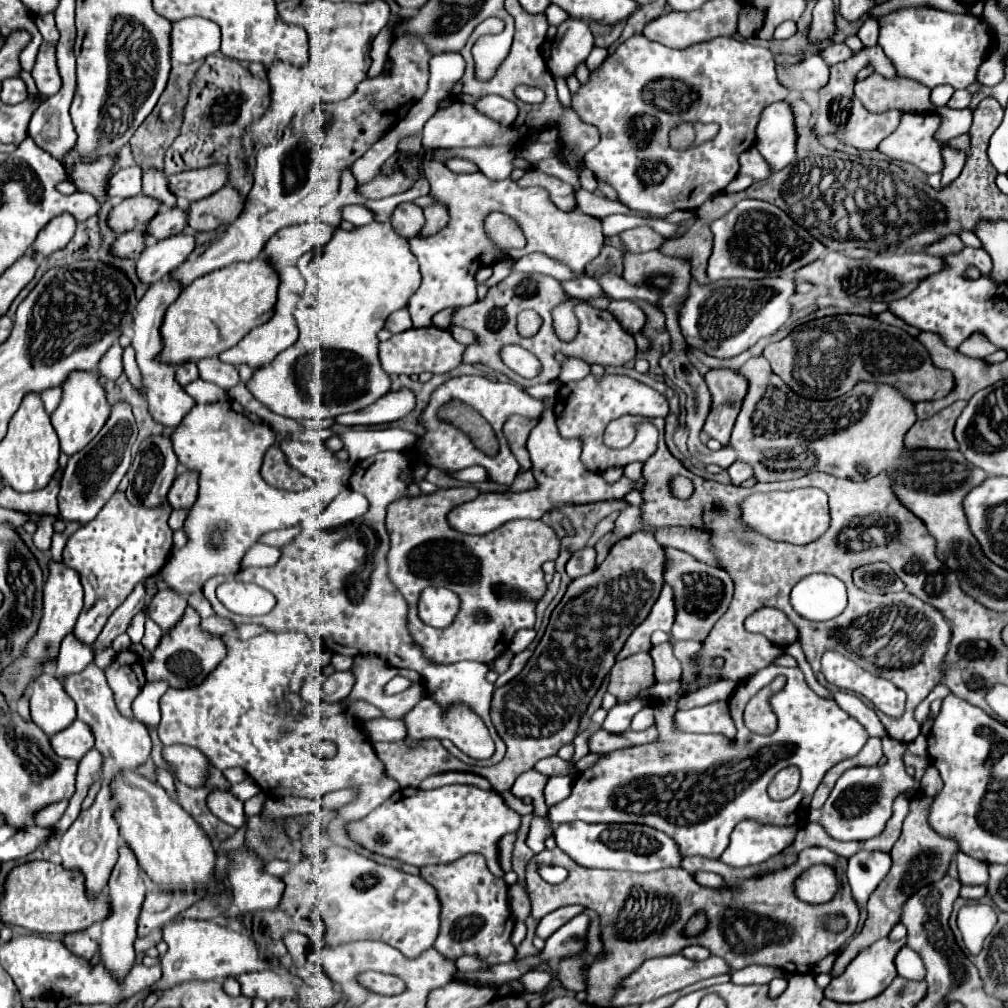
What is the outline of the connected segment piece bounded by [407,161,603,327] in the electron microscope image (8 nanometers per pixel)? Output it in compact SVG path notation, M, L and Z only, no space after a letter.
M425 161L425 179L431 183L431 195L435 199L443 199L451 211L449 225L435 233L435 235L417 235L409 241L411 253L419 259L421 267L421 287L409 299L409 315L413 327L427 327L431 325L431 317L445 309L445 307L467 307L477 301L477 281L475 273L485 265L483 255L487 253L487 233L485 233L485 219L491 211L503 211L513 217L527 239L523 249L509 249L505 251L513 259L521 259L529 253L545 253L561 263L567 263L573 271L585 271L585 265L599 255L603 245L601 221L581 211L561 211L549 198L543 188L529 187L523 189L515 181L501 179L491 181L481 171L477 173L455 173L439 161Z

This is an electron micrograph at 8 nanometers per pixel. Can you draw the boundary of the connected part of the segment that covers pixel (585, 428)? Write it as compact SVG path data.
M585 377L583 381L563 385L557 393L555 403L555 417L557 427L563 437L579 437L583 441L583 455L581 461L589 471L603 473L613 465L627 465L635 459L647 461L655 449L639 449L639 447L625 447L625 449L609 449L603 443L603 431L609 421L621 415L639 415L639 417L667 417L669 405L667 399L657 393L655 389L631 379L631 377L603 377L597 381L595 377Z

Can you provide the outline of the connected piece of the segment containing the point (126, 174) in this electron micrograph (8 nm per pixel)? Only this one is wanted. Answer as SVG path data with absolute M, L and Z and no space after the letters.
M131 165L127 169L119 169L109 181L109 197L135 197L141 193L141 175L143 169L139 165Z

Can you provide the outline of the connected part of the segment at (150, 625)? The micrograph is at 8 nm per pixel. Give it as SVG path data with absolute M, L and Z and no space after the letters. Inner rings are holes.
M146 619L145 631L141 640L144 648L152 652L159 644L162 635L161 628L152 619Z

